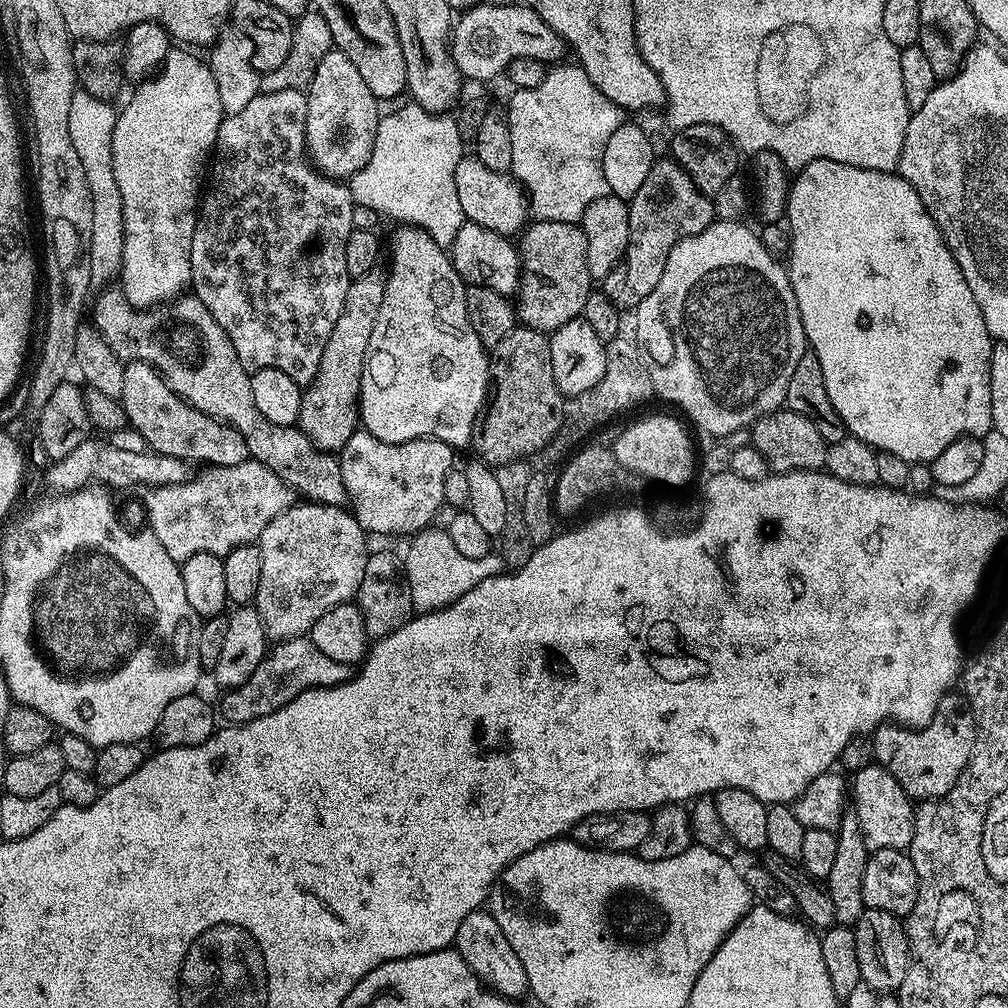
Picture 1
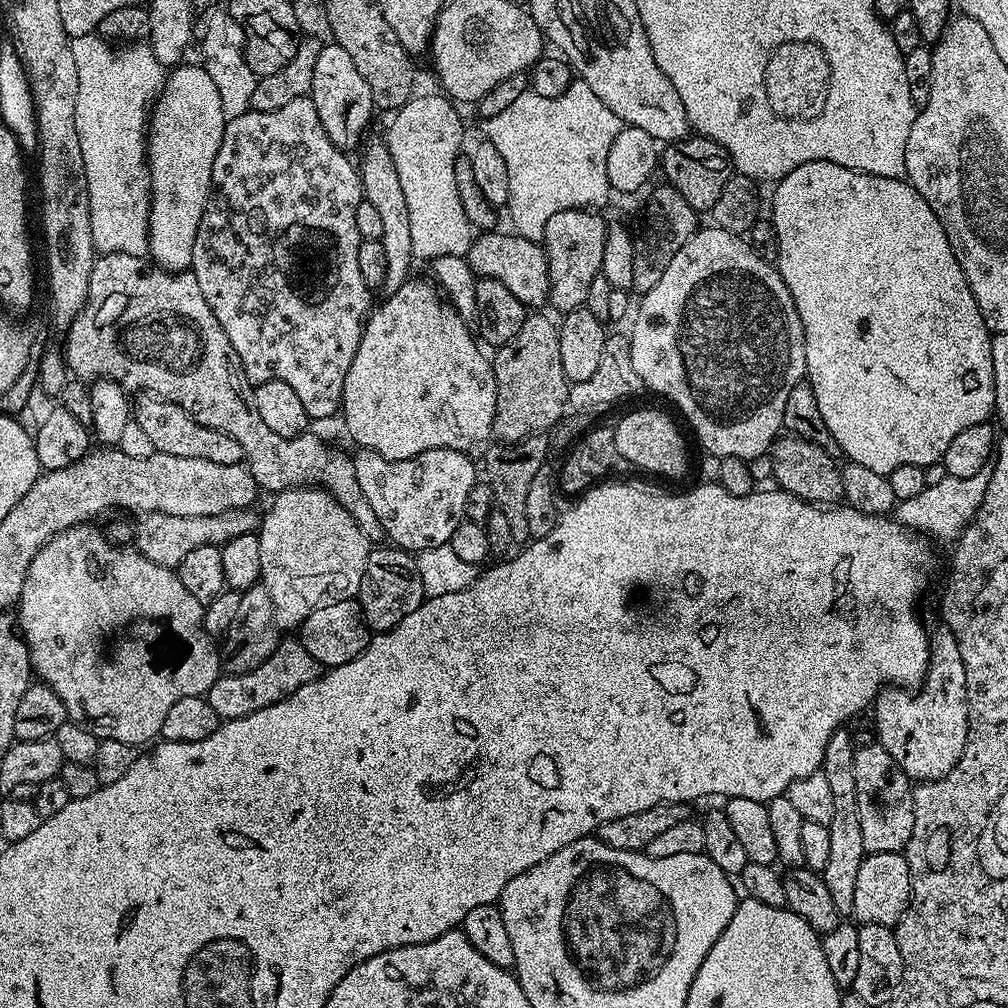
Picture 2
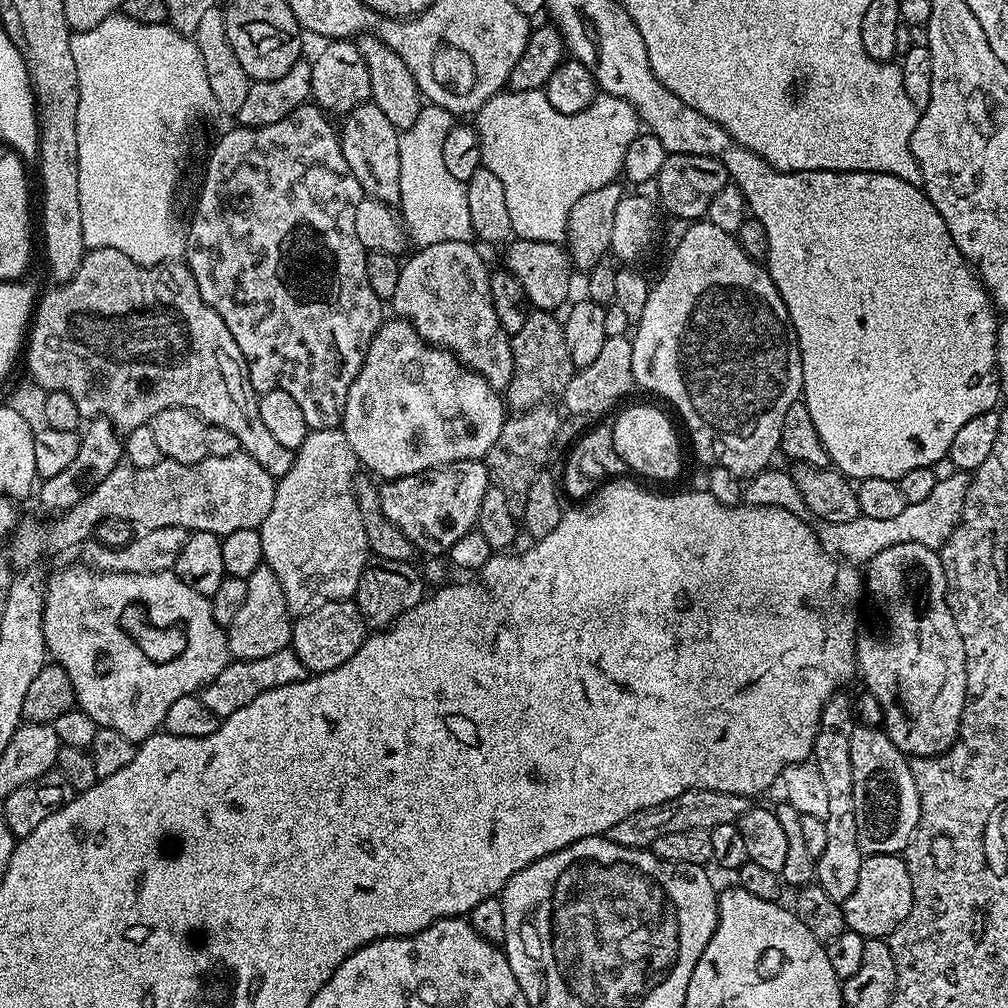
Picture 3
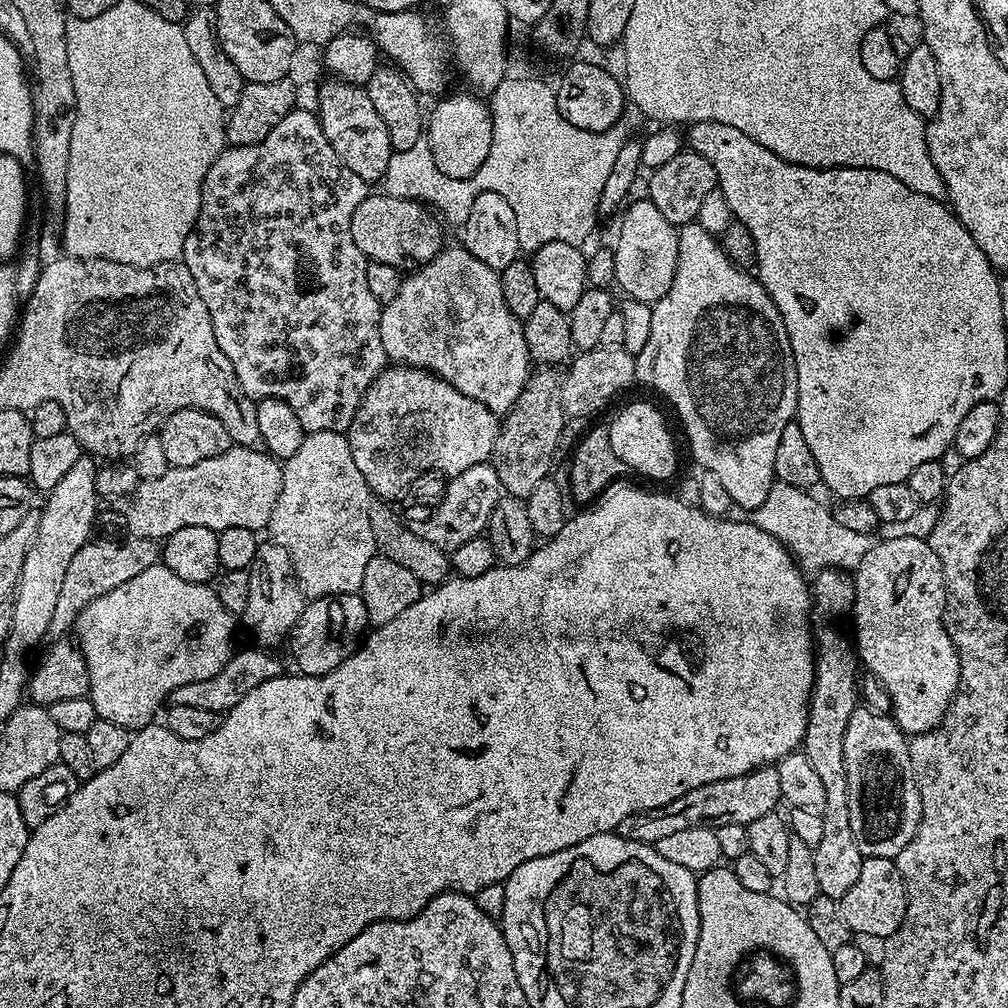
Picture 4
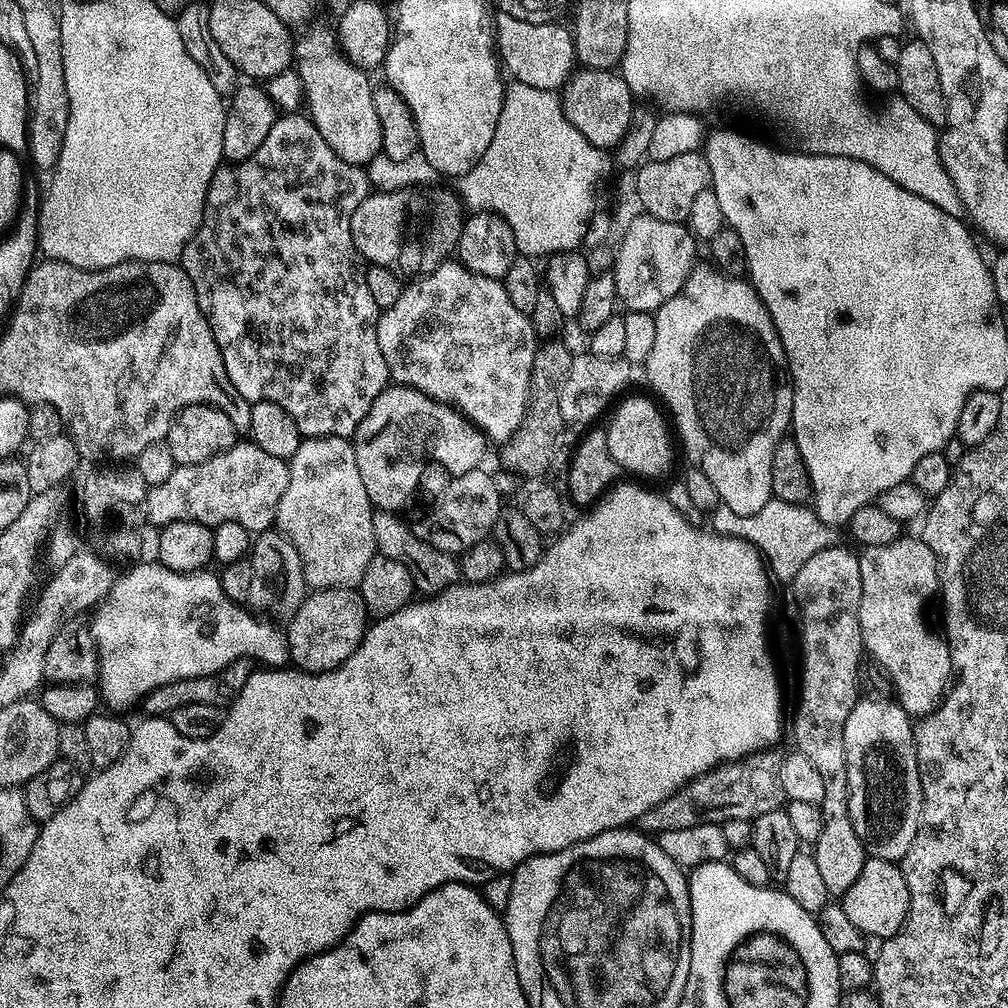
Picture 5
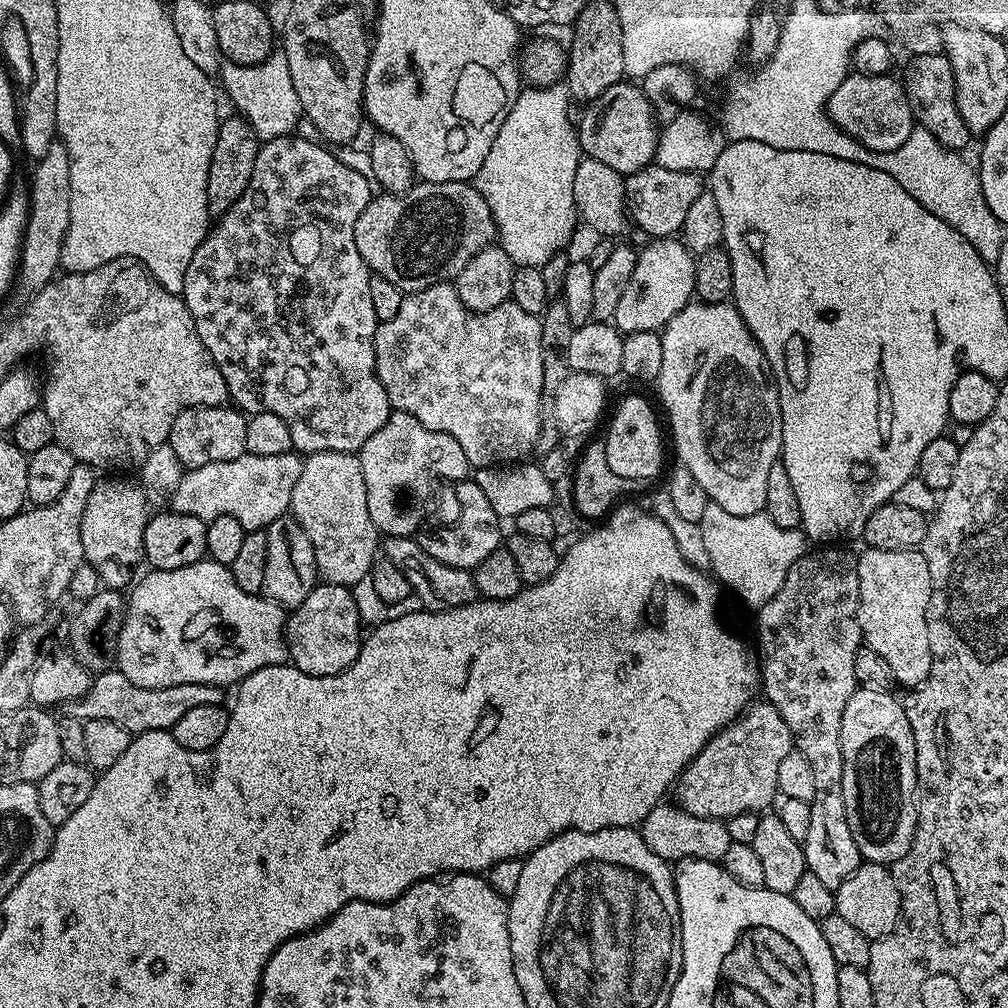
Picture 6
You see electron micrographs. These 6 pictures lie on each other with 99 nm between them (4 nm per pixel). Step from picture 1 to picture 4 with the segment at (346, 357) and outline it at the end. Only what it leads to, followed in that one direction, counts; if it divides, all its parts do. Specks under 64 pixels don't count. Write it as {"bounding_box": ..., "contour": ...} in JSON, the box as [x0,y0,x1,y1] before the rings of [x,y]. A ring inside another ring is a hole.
{"bounding_box":[318,79,393,182],"contour":[[[325,79],[320,85],[318,115],[330,146],[334,146],[334,154],[338,154],[338,158],[342,158],[342,162],[358,174],[358,178],[366,182],[383,181],[393,153],[390,134],[386,134],[386,125],[382,118],[378,118],[378,110],[374,110],[374,102],[370,102],[367,91],[344,80]]]}

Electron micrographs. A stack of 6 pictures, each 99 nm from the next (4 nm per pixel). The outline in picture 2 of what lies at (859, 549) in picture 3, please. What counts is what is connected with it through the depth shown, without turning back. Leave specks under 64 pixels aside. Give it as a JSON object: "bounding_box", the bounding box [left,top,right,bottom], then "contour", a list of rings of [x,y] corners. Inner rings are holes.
{"bounding_box":[895,470,992,541],"contour":[[[985,470],[974,474],[971,478],[954,478],[947,474],[941,475],[941,480],[929,483],[928,487],[918,494],[918,498],[899,501],[895,509],[895,519],[905,528],[923,534],[925,537],[937,536],[940,540],[955,541],[976,516],[982,506],[982,498],[986,494],[986,486],[992,477],[991,471]]]}

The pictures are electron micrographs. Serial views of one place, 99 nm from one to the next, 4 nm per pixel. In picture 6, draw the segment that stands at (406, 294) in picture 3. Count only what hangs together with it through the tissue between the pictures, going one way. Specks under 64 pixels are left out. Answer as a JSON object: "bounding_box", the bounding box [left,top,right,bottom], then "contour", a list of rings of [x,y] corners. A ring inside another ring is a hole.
{"bounding_box":[376,282,546,469],"contour":[[[452,282],[435,284],[426,290],[418,290],[405,295],[402,306],[394,318],[379,321],[376,325],[376,376],[382,382],[386,394],[390,398],[393,409],[410,414],[435,432],[445,432],[462,446],[469,465],[473,469],[491,468],[493,466],[504,466],[509,462],[520,462],[525,459],[528,451],[537,447],[540,434],[542,414],[540,414],[540,403],[545,403],[546,391],[543,386],[543,364],[542,364],[542,330],[537,317],[526,314],[514,303],[500,304],[489,312],[471,312],[458,298],[456,285]]]}

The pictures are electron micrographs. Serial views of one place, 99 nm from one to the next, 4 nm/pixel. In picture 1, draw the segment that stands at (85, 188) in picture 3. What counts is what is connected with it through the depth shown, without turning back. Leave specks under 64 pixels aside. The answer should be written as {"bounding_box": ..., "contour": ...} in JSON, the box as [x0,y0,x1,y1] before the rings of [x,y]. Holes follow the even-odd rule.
{"bounding_box":[70,90,124,286],"contour":[[[78,90],[74,94],[74,98],[70,98],[70,139],[74,142],[74,150],[78,154],[78,158],[82,158],[82,170],[86,170],[86,182],[90,186],[90,198],[94,202],[94,227],[90,229],[90,274],[92,275],[93,285],[99,286],[99,284],[107,285],[108,279],[115,277],[119,273],[124,262],[124,214],[122,212],[122,194],[118,192],[118,182],[114,176],[114,162],[112,161],[112,135],[114,134],[114,128],[116,126],[116,118],[118,115],[117,109],[106,100],[100,100],[99,97],[92,95],[91,92],[85,92]]]}

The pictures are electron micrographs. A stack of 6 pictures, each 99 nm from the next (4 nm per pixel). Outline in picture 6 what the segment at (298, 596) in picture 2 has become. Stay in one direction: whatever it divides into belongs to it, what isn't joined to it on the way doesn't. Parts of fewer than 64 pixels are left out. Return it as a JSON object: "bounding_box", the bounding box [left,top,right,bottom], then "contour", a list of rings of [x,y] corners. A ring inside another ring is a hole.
{"bounding_box":[290,452,378,585],"contour":[[[314,452],[304,460],[302,474],[298,474],[298,483],[294,485],[294,494],[292,495],[292,506],[290,515],[299,522],[302,530],[306,530],[306,538],[310,538],[310,546],[314,546],[314,558],[316,559],[316,570],[319,579],[326,584],[346,584],[353,585],[363,580],[369,579],[372,565],[378,559],[378,533],[374,522],[370,518],[370,510],[366,506],[366,482],[362,478],[362,466],[360,465],[359,455],[351,452]]]}

